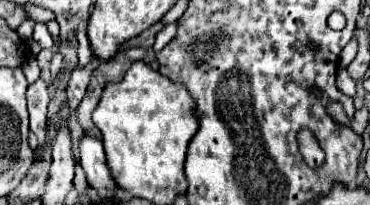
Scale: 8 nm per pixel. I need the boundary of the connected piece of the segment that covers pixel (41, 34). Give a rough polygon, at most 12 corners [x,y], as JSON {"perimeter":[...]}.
{"perimeter":[[35,23],[33,39],[43,49],[53,47],[45,23]]}

